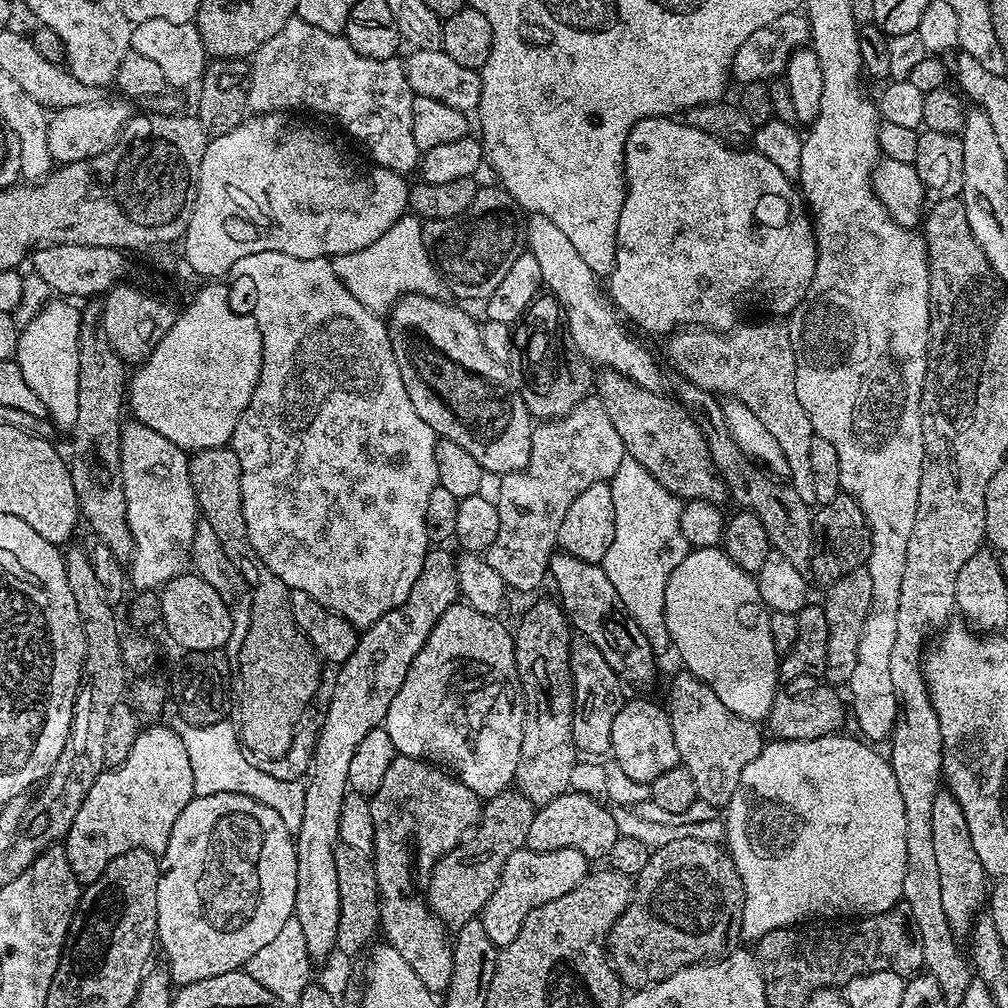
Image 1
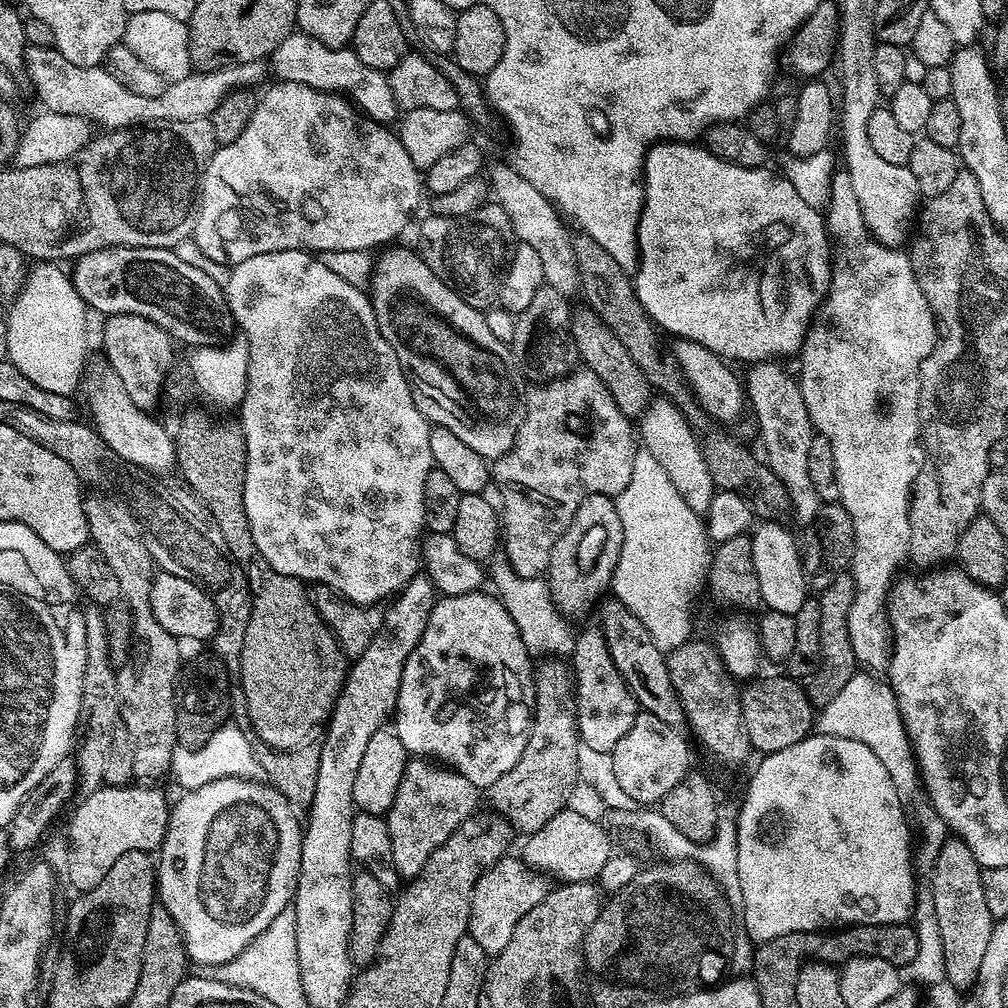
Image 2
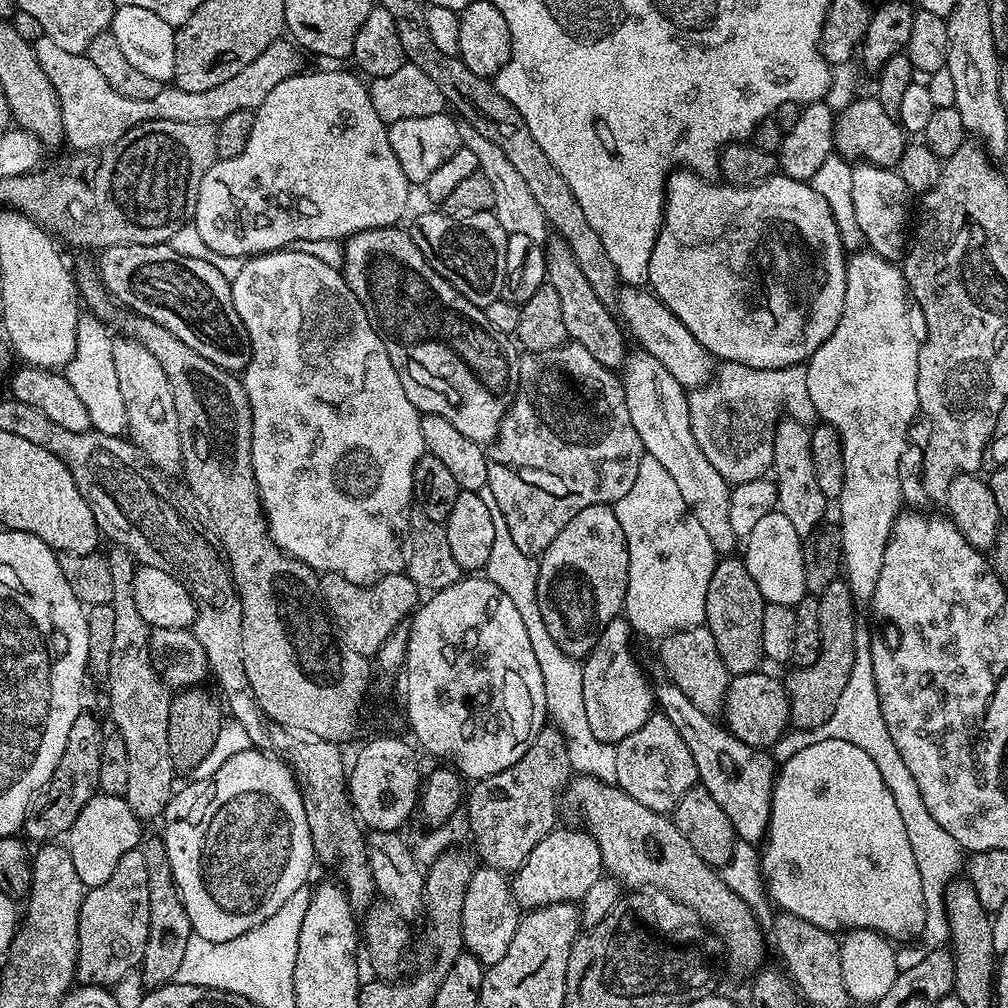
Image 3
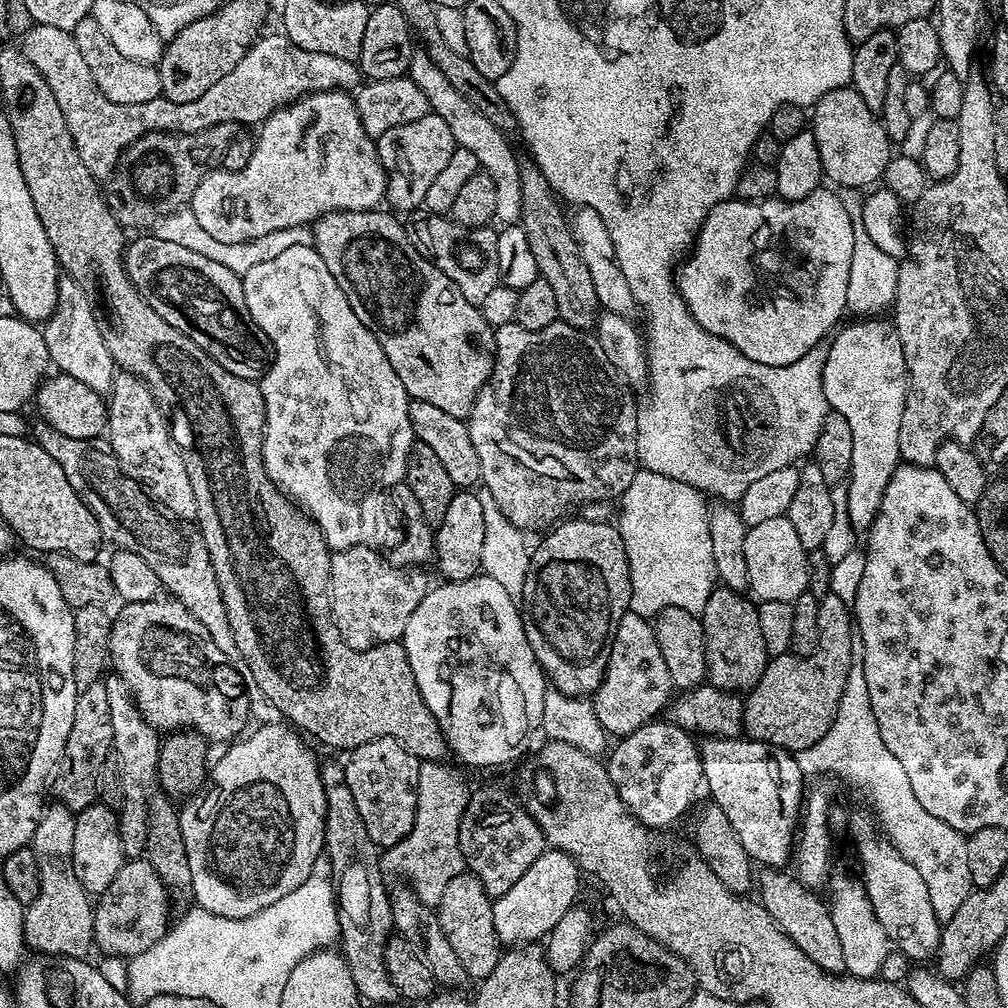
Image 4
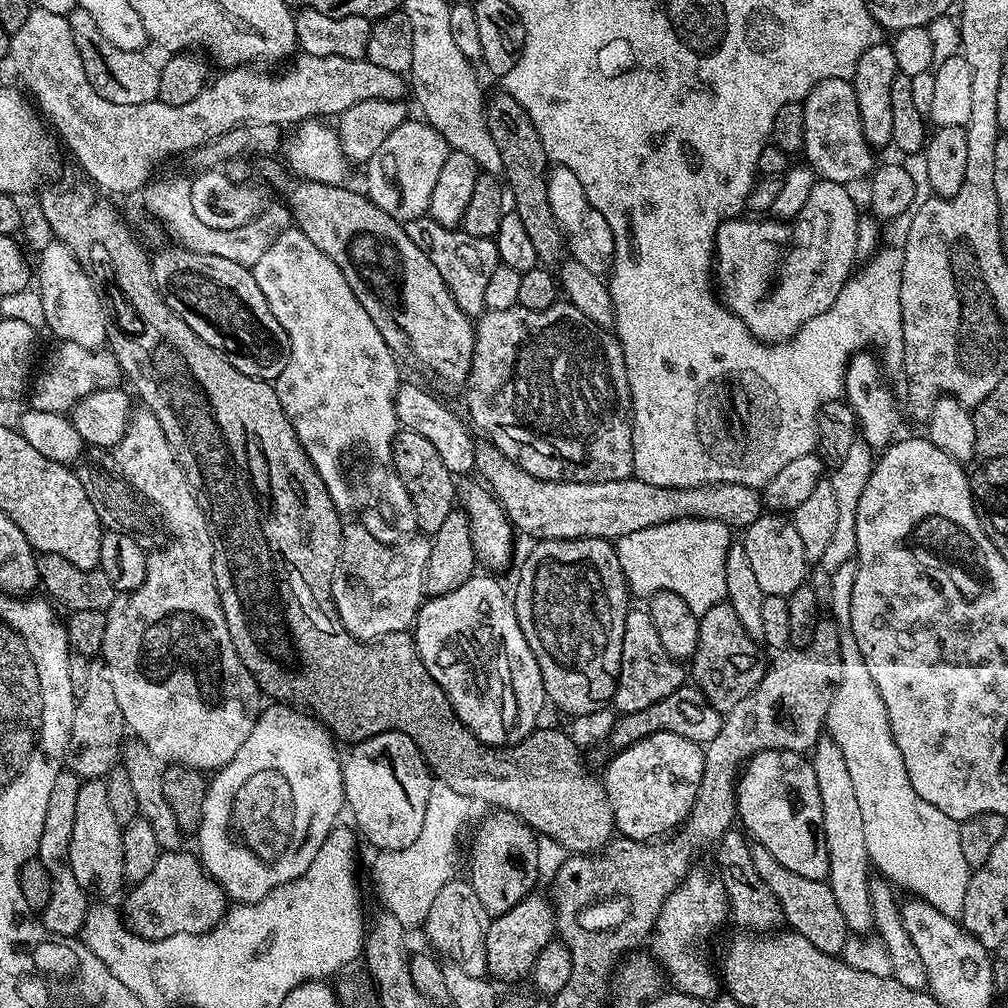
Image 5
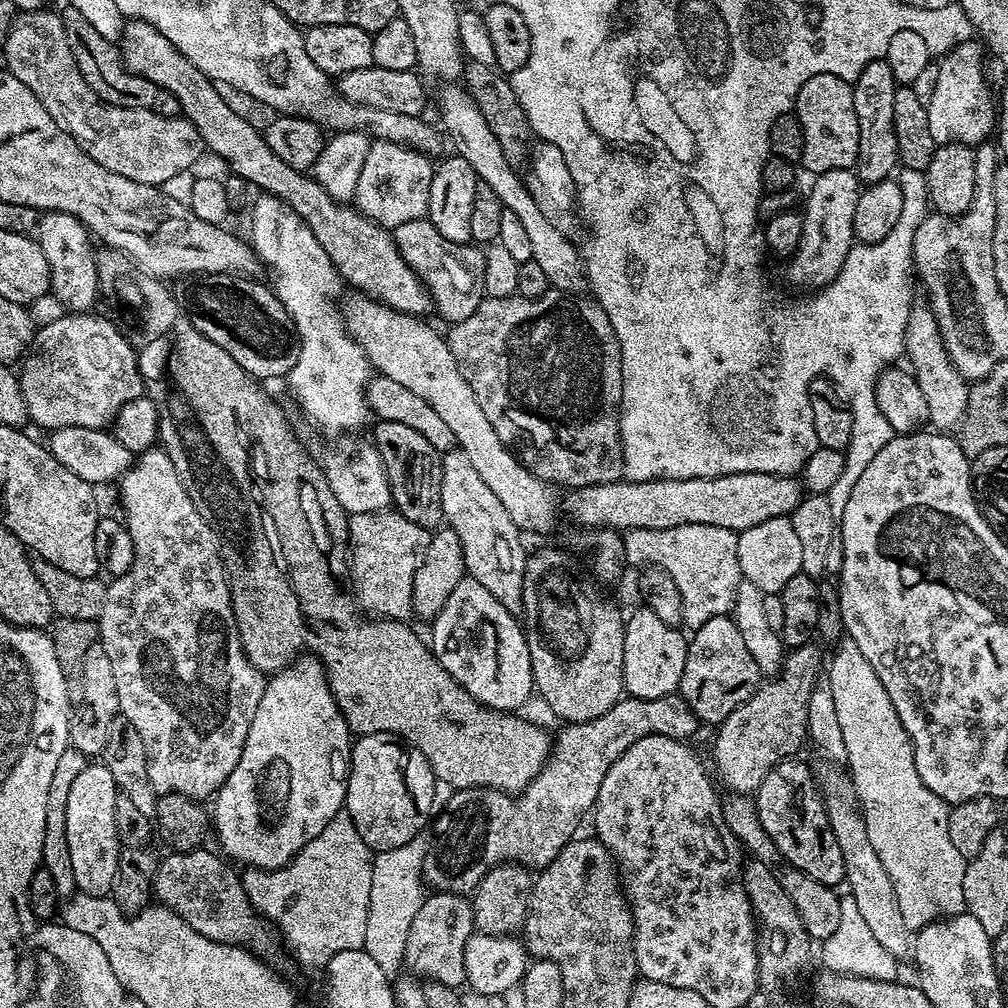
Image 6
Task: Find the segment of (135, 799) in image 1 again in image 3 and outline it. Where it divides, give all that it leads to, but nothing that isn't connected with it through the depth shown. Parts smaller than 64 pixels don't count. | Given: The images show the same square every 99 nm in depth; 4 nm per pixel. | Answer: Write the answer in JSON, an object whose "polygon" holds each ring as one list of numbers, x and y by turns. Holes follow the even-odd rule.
{"polygon":[[95,794,82,806,81,813,66,833,66,847,70,854,70,862,74,864,74,874,78,874,85,889,102,886,102,882,106,882,106,878,114,874,118,858,122,858,122,854,130,850,141,847,140,828,142,822,130,810,123,796]]}

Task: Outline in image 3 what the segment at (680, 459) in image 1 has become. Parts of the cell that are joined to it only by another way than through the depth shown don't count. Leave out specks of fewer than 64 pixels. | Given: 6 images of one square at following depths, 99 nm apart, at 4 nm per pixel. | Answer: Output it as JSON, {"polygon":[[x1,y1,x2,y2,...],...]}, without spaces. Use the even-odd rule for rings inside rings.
{"polygon":[[559,238,549,239,544,257,548,275,546,282,554,286,558,294,558,307,562,309,562,318,566,322,568,340,586,346,586,350,590,350,590,354,594,354,594,358,598,358,602,366,613,370,623,369,626,336,622,331,621,321,614,315,613,309,598,302,598,294,594,294,586,274,582,274,577,259,570,252,570,246,566,246,566,242]]}

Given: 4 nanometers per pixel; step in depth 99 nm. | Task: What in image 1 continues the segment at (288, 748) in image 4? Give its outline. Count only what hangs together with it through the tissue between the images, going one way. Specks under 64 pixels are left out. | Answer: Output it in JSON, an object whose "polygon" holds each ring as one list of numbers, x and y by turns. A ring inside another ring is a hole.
{"polygon":[[215,792,209,796,193,796,192,800,178,814,174,821,174,830,170,830,170,842,166,842,166,850,158,858,160,861,160,877,158,878,158,930,156,938,158,948,164,951,168,959,166,971,172,977,172,983,176,986,193,984,202,978,214,978,218,974,235,972,243,969,262,946,267,946,273,938,278,938,283,924,290,919,296,910,296,891,298,890,298,862,296,861,296,842,293,833,286,830,286,822,270,806,250,798,246,794,230,794,229,792]]}

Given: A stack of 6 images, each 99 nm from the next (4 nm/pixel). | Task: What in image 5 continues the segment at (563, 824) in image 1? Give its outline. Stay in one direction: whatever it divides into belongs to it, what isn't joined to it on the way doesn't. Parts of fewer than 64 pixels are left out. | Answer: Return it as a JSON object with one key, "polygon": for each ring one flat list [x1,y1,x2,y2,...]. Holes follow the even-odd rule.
{"polygon":[[533,894,526,897,514,910,506,910,506,914,495,917,484,929,484,945,486,946,487,975,493,981,520,980,529,975,534,966,534,958,542,954,542,946,546,946,556,936,556,914,547,895]]}

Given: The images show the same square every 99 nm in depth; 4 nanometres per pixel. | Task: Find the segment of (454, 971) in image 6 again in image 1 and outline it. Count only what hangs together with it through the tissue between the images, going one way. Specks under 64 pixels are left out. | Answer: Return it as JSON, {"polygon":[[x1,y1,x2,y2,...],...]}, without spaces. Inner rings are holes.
{"polygon":[[528,847,518,849,510,858,506,858,506,866,502,866,502,874,494,894,490,894,490,902,481,910,479,919,497,949,510,946,514,938,518,938,518,930,522,930,522,922,526,922,526,914,554,898,562,898,562,894,570,894,582,878,590,871,590,861,577,848,563,848,549,852,535,852]]}

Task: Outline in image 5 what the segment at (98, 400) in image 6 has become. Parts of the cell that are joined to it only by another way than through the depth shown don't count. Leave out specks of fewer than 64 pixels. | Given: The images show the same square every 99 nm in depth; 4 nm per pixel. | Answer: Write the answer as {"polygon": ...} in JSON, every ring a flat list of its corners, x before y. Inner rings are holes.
{"polygon":[[61,341,47,356,42,370,33,377,30,384,29,407,36,411,67,413,86,394,99,389,115,387,122,378,116,356,108,350,93,350,78,346,77,343],[120,379,120,380,119,380]]}

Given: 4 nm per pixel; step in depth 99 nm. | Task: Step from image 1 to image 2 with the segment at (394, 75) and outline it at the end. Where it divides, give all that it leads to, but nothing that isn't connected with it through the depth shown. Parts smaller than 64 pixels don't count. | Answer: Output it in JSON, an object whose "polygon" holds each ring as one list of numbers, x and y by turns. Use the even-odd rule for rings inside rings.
{"polygon":[[294,30,274,49,270,63,271,75,273,72,277,81,298,82,319,92,337,93,351,101,363,115,376,124,388,126,397,119,398,109,387,75,366,66,366,62,362,62,362,58,358,58,351,47,331,48,318,42,318,38]]}

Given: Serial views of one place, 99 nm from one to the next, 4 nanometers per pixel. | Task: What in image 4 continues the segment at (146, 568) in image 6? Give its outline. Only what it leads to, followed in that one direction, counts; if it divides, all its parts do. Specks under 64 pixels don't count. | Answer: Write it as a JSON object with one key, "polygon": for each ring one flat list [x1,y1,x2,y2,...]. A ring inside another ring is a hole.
{"polygon":[[117,371,107,406,106,439,124,473,138,480,157,505,163,506,173,517,184,522,195,521,194,486,190,486,190,474,186,474,186,462,182,458,180,447,172,437,165,409,160,407,156,395,150,390,147,382,132,372],[164,599,124,604,121,612,115,613,110,638,111,667,132,691,138,710,150,726,158,730,191,730,209,742,235,741,245,731,244,723,250,720,241,669,214,646,206,626,182,601]]}

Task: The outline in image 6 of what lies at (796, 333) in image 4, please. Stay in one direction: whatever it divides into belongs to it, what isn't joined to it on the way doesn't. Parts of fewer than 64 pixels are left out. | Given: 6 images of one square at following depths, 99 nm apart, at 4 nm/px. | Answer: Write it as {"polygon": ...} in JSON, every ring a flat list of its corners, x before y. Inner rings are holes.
{"polygon":[[843,168,842,170,826,170,825,172,819,173,815,177,816,180,812,184,812,189,808,192,808,205,802,208,802,215,804,217,804,225,802,226,802,238,798,242,795,252,792,253,790,259,787,261,788,264,788,280,796,288,812,288,808,290,819,290,825,288,831,280,840,273,842,266,846,262,846,254,852,248,854,243,854,206,858,206,858,198,862,191,862,185,860,183,859,176,856,175,852,168]]}

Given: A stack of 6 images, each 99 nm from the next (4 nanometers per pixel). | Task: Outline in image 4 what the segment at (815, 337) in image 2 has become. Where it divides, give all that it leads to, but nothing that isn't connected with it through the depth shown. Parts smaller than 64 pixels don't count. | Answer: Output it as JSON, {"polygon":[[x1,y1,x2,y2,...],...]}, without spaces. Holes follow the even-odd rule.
{"polygon":[[860,318,855,322,857,324,852,324,849,328,841,327,831,337,832,345,831,340,827,345,822,370,822,390,826,394,829,409,842,414,842,418,846,418,850,425,850,432,854,434,852,469,846,481,849,518,855,529,867,530,872,527,878,506,882,506,882,494,886,494,886,486,901,463,898,430,902,430,902,414,908,397,908,371,895,323,888,321,887,324,884,318]]}

